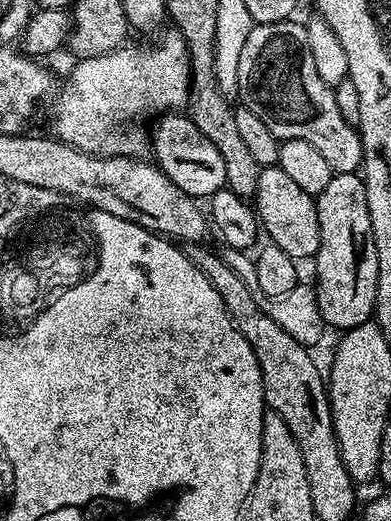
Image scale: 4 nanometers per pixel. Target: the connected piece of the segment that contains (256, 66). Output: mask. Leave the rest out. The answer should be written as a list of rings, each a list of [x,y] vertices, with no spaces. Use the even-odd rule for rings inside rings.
[[[291,18],[284,22],[272,22],[271,24],[255,24],[248,34],[248,42],[244,42],[244,51],[240,54],[240,66],[238,67],[238,96],[241,107],[252,110],[272,134],[281,142],[300,138],[311,146],[320,150],[320,155],[332,166],[334,173],[358,172],[362,166],[362,138],[358,135],[357,127],[344,122],[344,114],[340,114],[340,106],[336,106],[334,89],[329,88],[316,71],[312,59],[312,50],[308,50],[308,34],[305,23]]]

